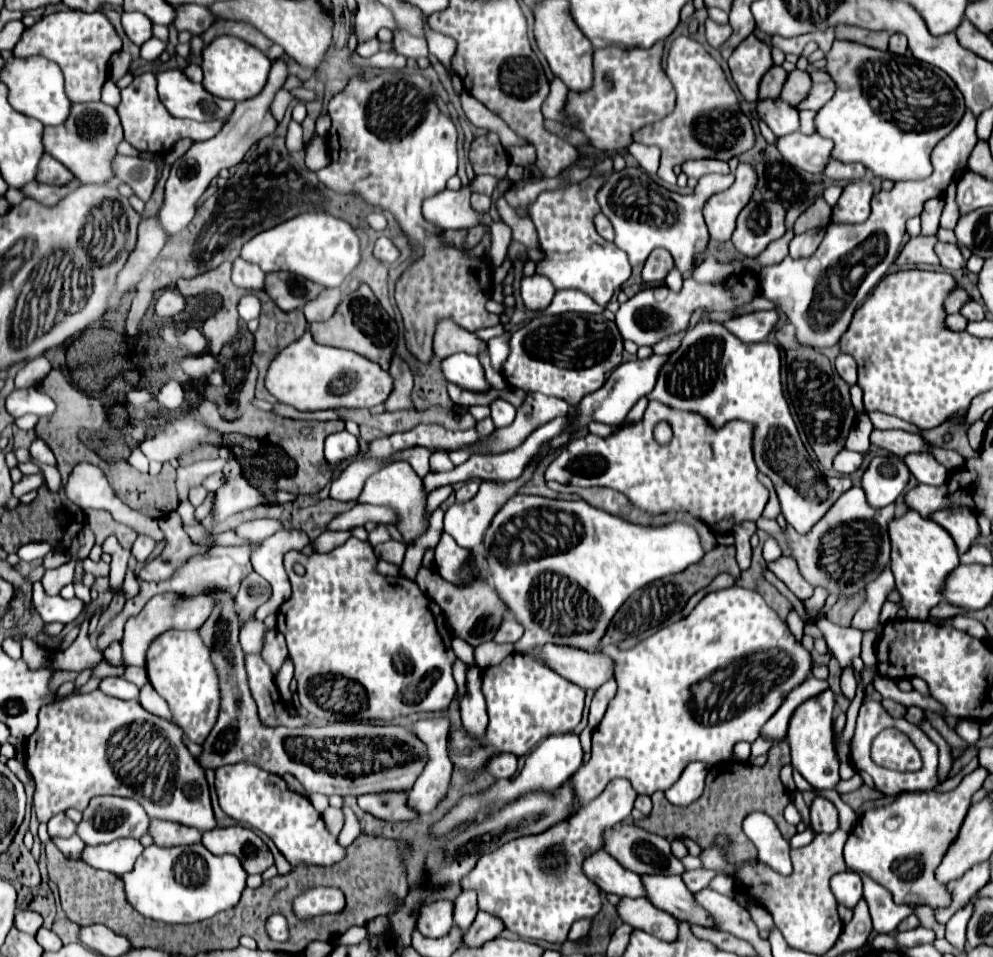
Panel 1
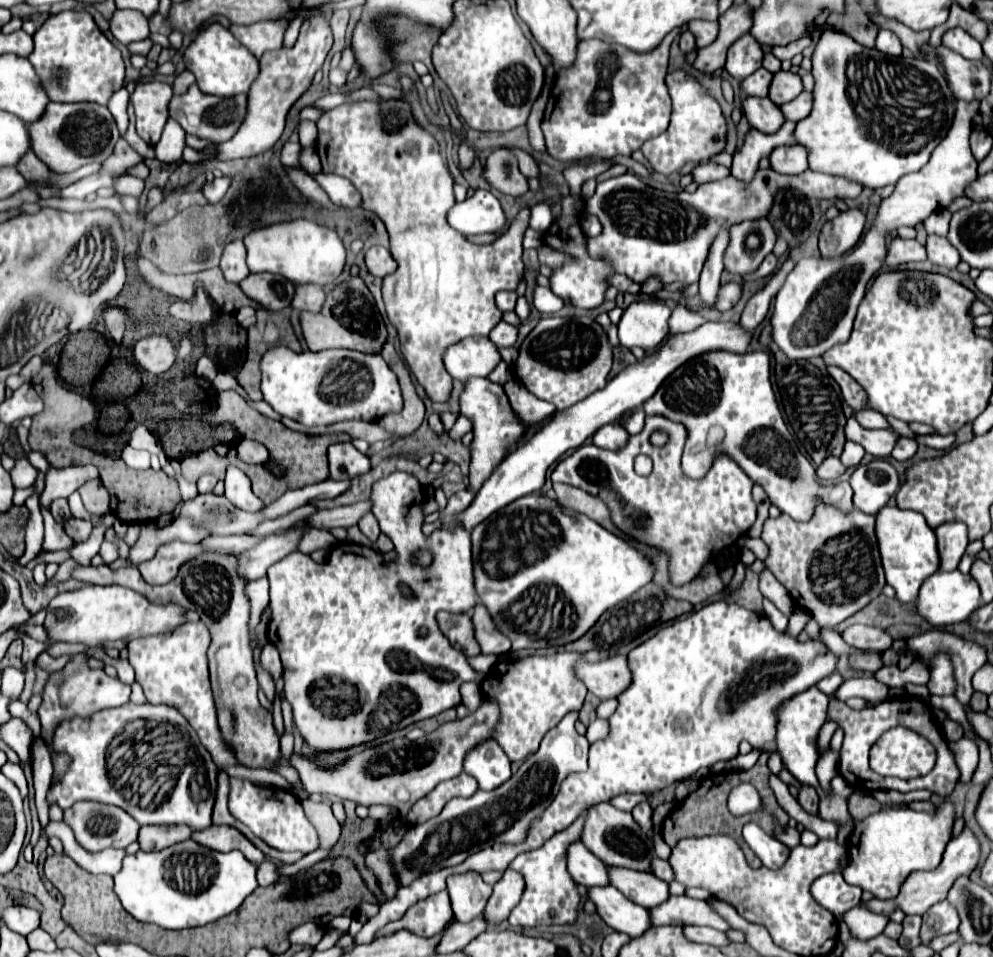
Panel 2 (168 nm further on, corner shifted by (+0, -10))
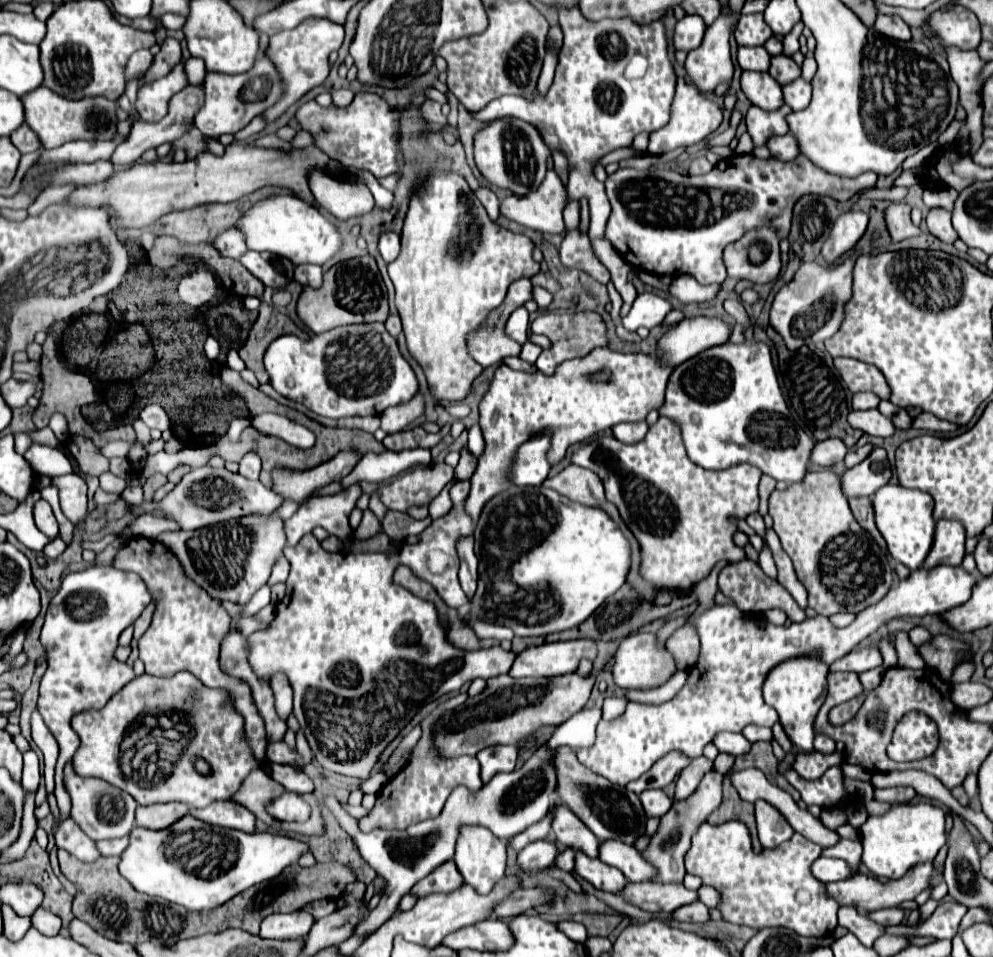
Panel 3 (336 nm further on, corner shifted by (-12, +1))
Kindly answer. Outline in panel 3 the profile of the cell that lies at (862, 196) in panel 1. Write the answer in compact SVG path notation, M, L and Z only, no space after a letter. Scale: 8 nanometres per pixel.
M848 211L840 215L822 247L822 259L826 263L838 261L858 243L858 239L866 231L866 225L868 225L868 213L864 211Z

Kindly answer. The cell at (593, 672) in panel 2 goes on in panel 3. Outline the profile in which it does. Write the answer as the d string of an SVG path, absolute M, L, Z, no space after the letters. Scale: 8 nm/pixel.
M634 633L622 639L612 669L616 685L624 689L654 689L666 683L674 673L676 673L676 661L670 655L670 651L656 641L654 633Z

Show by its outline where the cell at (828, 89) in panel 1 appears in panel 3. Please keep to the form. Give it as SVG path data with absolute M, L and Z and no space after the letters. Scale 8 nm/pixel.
M796 79L782 87L782 95L784 95L784 103L790 105L792 111L800 111L800 109L806 109L806 105L810 103L812 87L804 79Z

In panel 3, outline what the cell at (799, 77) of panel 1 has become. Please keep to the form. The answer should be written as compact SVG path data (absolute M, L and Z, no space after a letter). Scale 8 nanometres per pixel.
M774 55L772 59L770 59L770 69L768 69L768 73L780 83L780 85L786 85L786 83L790 83L790 81L794 81L794 79L798 79L800 77L800 67L792 61L792 57L788 57L788 55Z

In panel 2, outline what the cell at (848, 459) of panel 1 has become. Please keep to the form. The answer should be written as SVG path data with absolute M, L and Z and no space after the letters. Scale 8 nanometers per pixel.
M826 458L818 468L816 468L816 474L820 480L836 480L838 476L842 476L846 472L846 466L840 462L840 458Z

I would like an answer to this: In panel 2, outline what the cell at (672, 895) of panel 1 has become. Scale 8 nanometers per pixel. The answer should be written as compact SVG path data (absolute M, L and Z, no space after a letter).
M608 868L608 874L614 888L618 888L626 898L646 910L652 910L658 904L664 904L664 900L668 900L668 884L654 874L628 868Z

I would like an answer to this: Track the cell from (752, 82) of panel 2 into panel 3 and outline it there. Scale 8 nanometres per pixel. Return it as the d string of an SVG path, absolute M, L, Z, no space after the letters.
M738 47L738 63L742 69L768 71L770 55L764 47Z

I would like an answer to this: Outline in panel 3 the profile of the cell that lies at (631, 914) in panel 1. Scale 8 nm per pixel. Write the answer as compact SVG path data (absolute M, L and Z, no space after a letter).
M574 851L574 869L578 875L590 881L596 889L616 893L626 885L626 877L616 867L606 865L600 859L590 859L586 853Z

